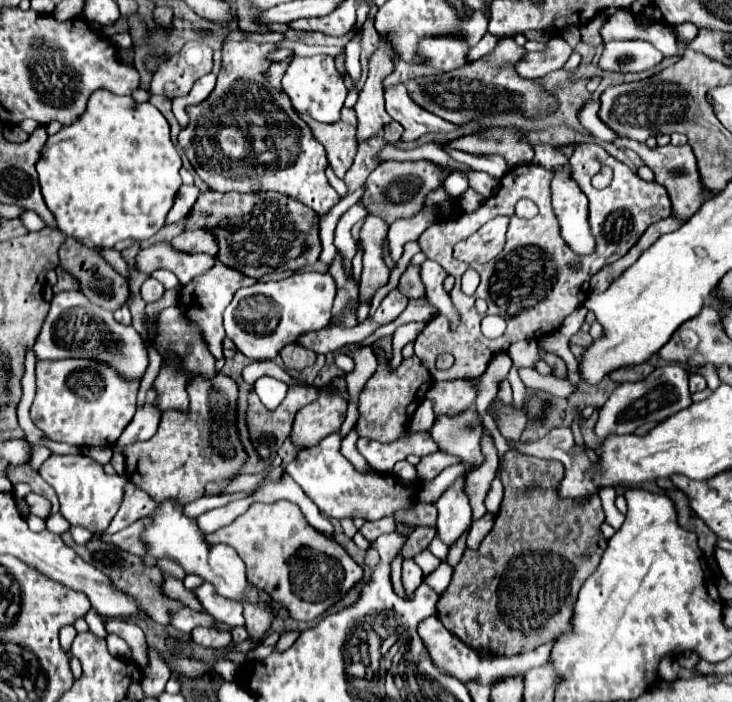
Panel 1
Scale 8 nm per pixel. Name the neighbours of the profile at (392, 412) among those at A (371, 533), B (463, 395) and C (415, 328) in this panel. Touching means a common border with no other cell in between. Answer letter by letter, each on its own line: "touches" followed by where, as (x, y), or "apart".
A: apart
B: touches (429, 389)
C: touches (395, 368)

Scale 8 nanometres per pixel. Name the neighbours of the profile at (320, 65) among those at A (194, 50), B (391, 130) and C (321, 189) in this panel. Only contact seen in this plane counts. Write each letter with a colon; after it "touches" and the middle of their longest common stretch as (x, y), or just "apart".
A: apart
B: apart
C: touches (290, 101)

